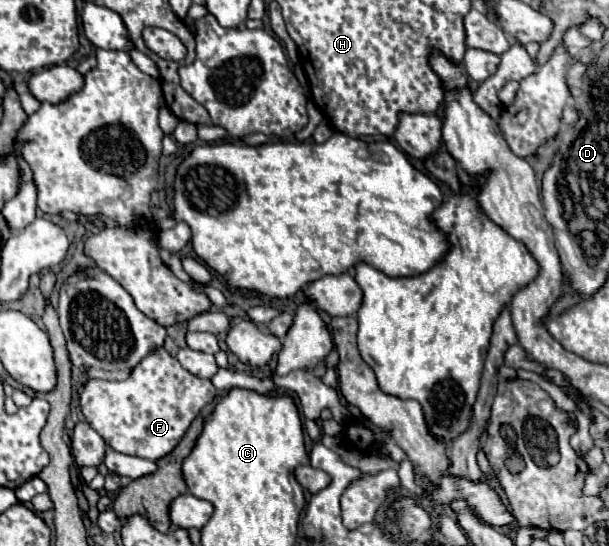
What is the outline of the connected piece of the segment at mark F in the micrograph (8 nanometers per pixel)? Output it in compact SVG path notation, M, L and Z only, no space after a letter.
M162 348L144 358L122 382L88 382L80 394L80 408L86 422L104 438L106 446L156 462L176 448L200 408L212 402L214 396L216 388L210 380L196 378Z

